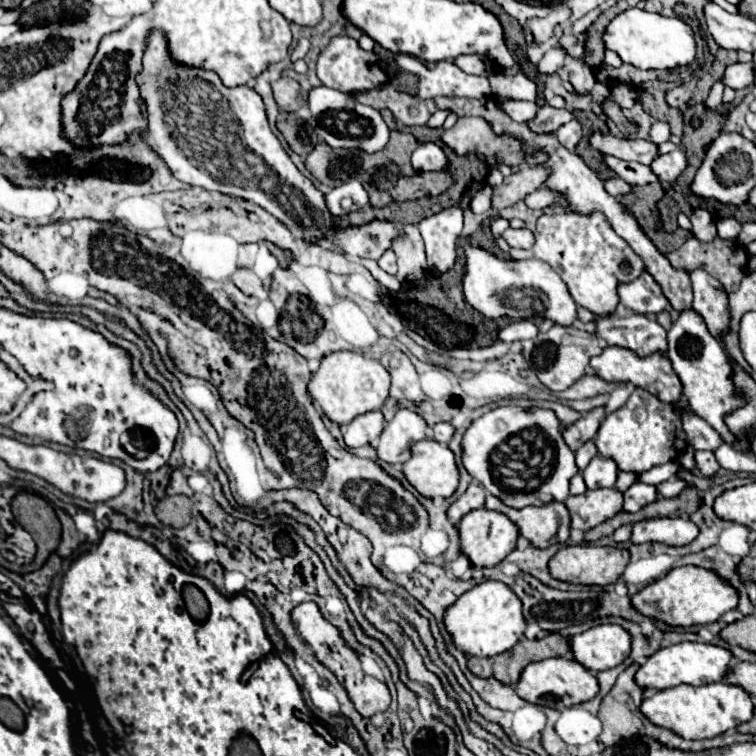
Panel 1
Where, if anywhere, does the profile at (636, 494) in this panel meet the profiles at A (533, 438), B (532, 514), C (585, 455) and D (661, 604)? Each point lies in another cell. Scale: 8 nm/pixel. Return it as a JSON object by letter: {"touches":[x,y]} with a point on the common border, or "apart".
{"A":"apart","B":"apart","C":"apart","D":"apart"}

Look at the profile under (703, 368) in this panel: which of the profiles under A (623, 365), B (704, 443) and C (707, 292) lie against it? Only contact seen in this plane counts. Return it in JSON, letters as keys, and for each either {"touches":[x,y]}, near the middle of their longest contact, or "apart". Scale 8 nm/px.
{"A":{"touches":[675,373]},"B":{"touches":[707,423]},"C":{"touches":[705,323]}}

